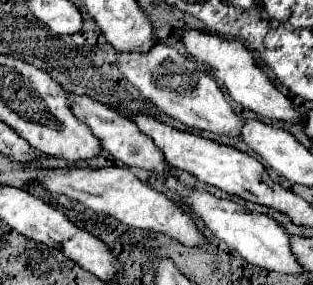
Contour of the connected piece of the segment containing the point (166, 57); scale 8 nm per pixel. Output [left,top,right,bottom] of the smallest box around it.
[117,44,243,136]

